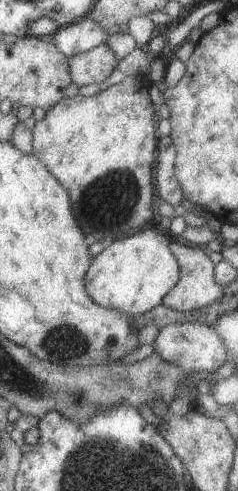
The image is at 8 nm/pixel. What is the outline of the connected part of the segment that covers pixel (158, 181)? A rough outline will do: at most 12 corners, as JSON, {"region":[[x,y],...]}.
{"region":[[157,138],[155,189],[177,209],[182,192],[175,178],[173,143]]}

